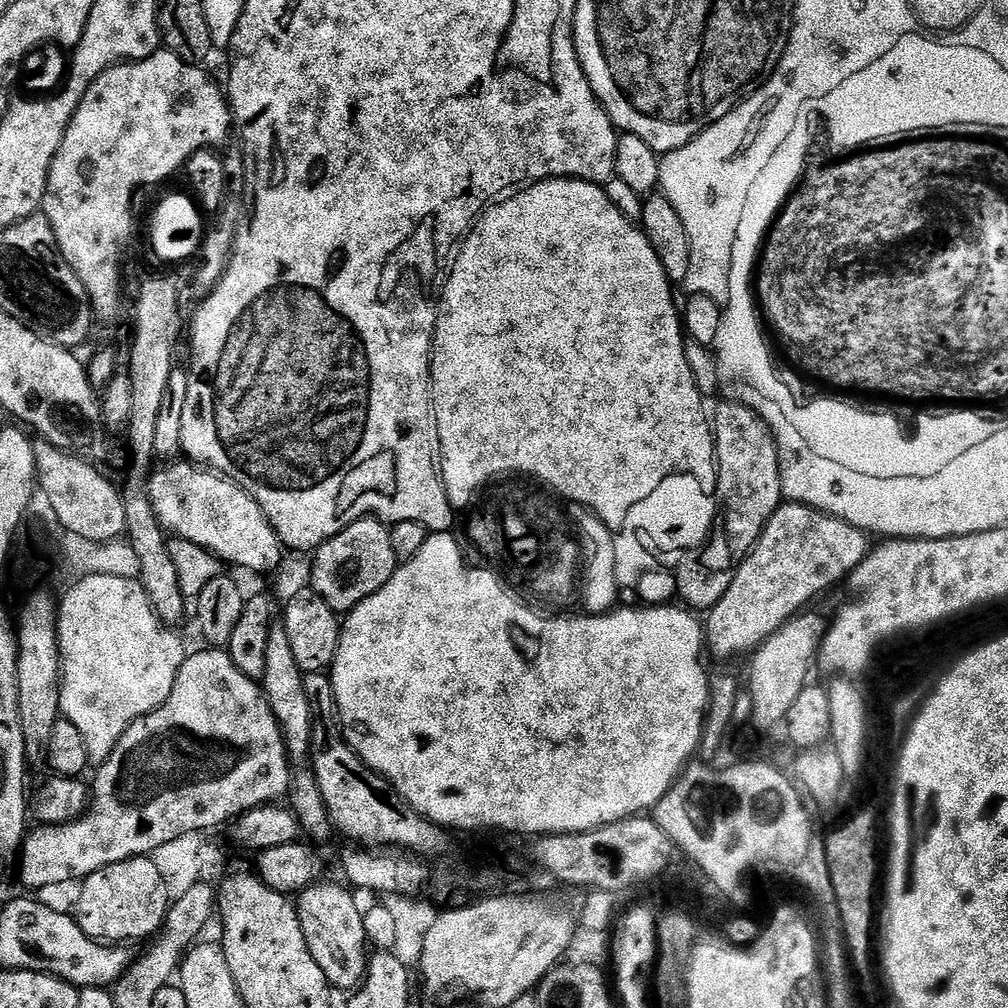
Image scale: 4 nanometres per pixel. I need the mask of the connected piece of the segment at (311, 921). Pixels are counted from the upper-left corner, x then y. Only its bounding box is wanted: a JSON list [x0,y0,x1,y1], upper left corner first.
[296,882,368,987]

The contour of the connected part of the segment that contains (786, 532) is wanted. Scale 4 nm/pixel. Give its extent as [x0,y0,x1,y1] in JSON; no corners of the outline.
[706,502,870,658]

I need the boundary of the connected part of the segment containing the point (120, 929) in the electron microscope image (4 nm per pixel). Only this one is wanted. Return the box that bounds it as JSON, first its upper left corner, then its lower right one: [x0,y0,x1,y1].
[74,856,170,942]

